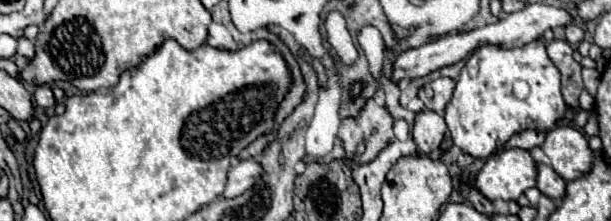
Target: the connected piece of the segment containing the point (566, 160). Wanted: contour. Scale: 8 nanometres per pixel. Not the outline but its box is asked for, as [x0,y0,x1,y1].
[541,128,593,182]

